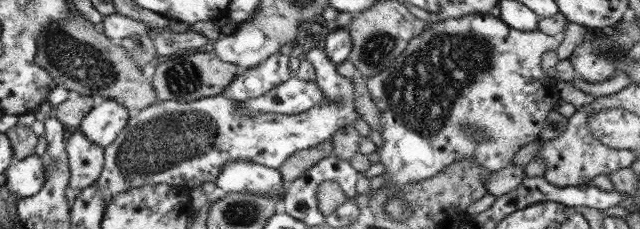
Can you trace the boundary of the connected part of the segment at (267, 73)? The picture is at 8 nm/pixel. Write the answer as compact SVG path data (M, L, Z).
M284 50L271 55L258 66L242 70L231 81L231 85L225 87L224 95L239 101L265 95L293 77L288 68L289 59L288 50Z

